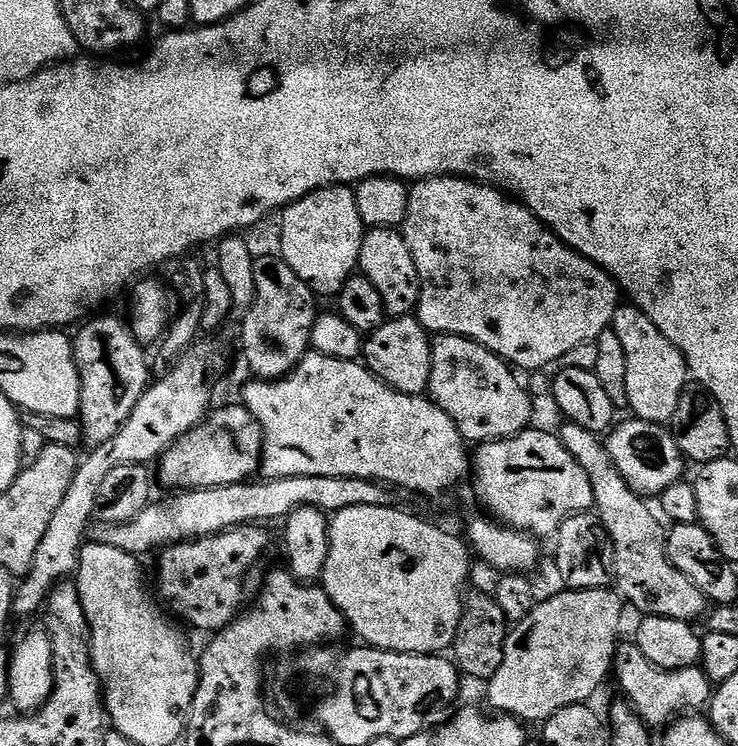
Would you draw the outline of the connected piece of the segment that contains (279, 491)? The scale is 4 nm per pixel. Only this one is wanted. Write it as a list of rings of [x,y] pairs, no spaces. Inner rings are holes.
[[[291,476],[281,480],[261,479],[257,482],[245,482],[234,486],[218,486],[217,488],[198,488],[195,490],[184,490],[173,500],[165,504],[149,503],[147,508],[125,524],[114,524],[111,526],[97,527],[95,539],[102,544],[118,546],[118,550],[126,550],[131,556],[143,557],[143,552],[155,553],[173,544],[181,544],[190,540],[199,540],[201,536],[215,536],[217,532],[226,532],[230,528],[239,528],[245,524],[259,525],[260,520],[283,521],[292,512],[300,507],[316,507],[327,514],[335,514],[353,508],[354,506],[378,506],[379,508],[389,507],[389,489],[385,485],[378,484],[374,480],[363,480],[362,478],[330,478],[329,476]]]

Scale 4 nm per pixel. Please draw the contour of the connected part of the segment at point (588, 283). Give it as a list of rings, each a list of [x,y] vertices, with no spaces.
[[[430,176],[427,180],[418,180],[411,185],[408,193],[408,213],[404,219],[402,225],[402,231],[404,233],[404,241],[406,246],[410,246],[410,254],[414,258],[414,266],[418,266],[418,274],[420,275],[420,302],[414,313],[417,320],[429,334],[443,334],[445,336],[465,336],[470,338],[474,342],[478,342],[482,346],[486,346],[491,352],[502,357],[503,360],[507,360],[509,365],[513,369],[521,370],[520,368],[544,368],[547,364],[555,365],[562,358],[562,354],[567,354],[569,350],[574,350],[574,346],[582,346],[583,344],[590,344],[599,340],[600,335],[603,332],[609,331],[612,327],[612,319],[616,313],[616,309],[621,307],[622,293],[615,280],[604,271],[603,268],[598,267],[593,260],[587,260],[585,256],[581,256],[580,253],[575,252],[573,248],[568,247],[567,244],[563,244],[559,236],[555,236],[551,228],[538,219],[529,208],[525,208],[523,204],[517,202],[511,195],[505,194],[501,189],[494,188],[490,184],[482,184],[478,180],[465,180],[462,176]]]

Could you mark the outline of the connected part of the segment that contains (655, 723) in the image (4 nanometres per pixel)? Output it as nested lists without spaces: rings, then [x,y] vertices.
[[[632,642],[619,645],[614,657],[614,680],[615,676],[621,690],[624,691],[623,699],[631,704],[632,711],[637,712],[645,724],[653,729],[663,729],[689,710],[703,709],[711,701],[714,691],[712,681],[699,667],[680,668],[676,672],[653,668]]]

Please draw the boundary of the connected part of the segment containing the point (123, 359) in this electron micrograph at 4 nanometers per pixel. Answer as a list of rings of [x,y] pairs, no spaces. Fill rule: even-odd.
[[[112,316],[90,321],[74,336],[74,351],[80,375],[80,427],[89,445],[105,444],[122,430],[148,388],[148,360],[135,334]]]

